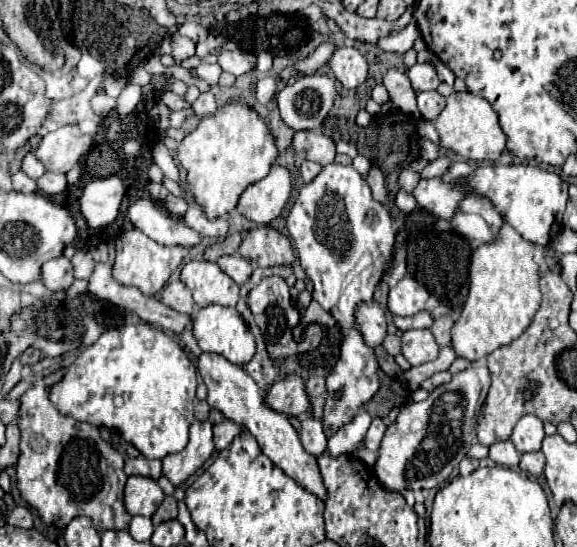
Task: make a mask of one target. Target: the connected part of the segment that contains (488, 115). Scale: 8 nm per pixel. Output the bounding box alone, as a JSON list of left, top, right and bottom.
[435,92,507,162]

